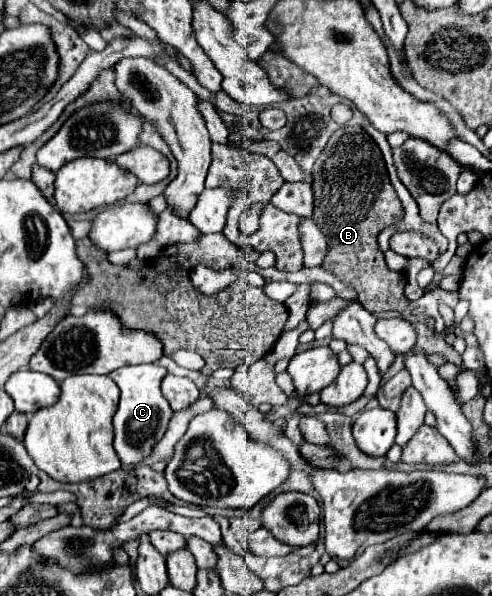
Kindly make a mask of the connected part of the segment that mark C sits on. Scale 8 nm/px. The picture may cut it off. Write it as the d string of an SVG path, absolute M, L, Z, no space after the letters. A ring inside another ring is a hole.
M138 364L138 366L122 366L108 374L120 388L120 402L114 414L114 450L120 456L122 464L138 464L142 462L164 436L168 422L172 418L172 410L168 400L160 392L160 382L166 376L166 368L158 364Z

